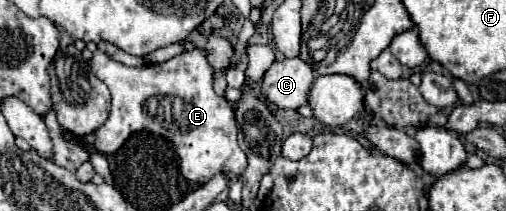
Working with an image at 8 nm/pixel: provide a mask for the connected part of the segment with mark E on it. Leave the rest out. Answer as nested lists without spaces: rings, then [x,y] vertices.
[[[186,49],[164,63],[142,65],[142,67],[122,65],[110,59],[106,53],[96,51],[90,61],[90,67],[92,73],[100,81],[104,81],[112,93],[110,117],[96,131],[96,149],[100,153],[114,153],[132,133],[150,131],[174,143],[174,149],[180,157],[180,173],[192,183],[202,185],[218,173],[226,173],[226,177],[232,181],[244,173],[248,161],[246,161],[246,153],[238,145],[238,123],[234,121],[234,109],[224,97],[218,97],[214,93],[214,67],[208,63],[206,49]]]

